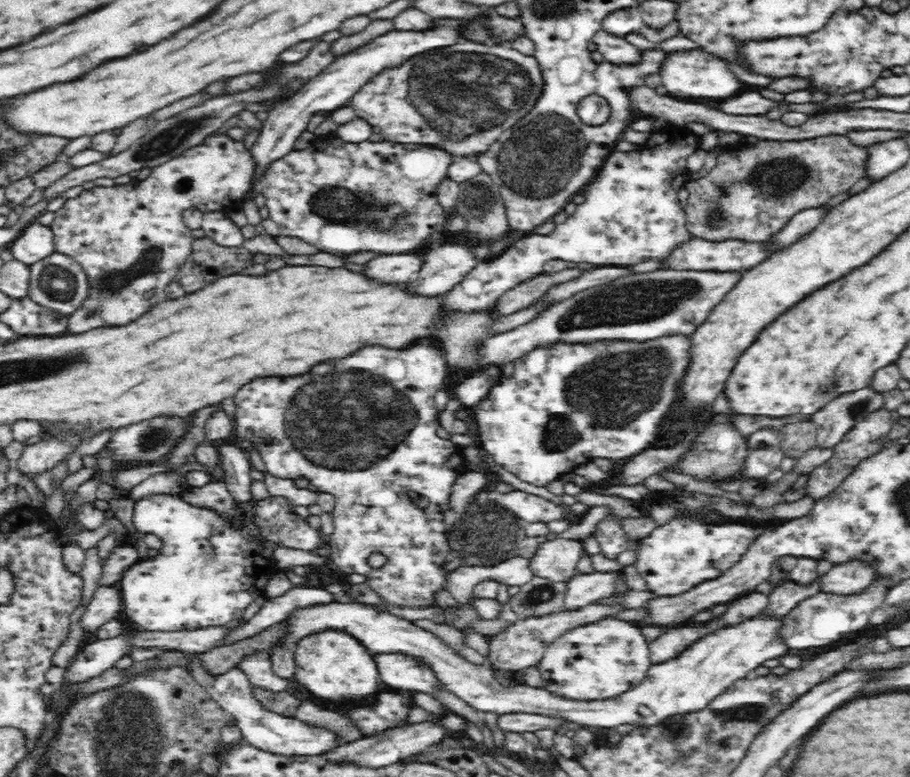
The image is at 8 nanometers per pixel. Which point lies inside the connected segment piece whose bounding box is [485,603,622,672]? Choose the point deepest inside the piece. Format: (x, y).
(524, 643)

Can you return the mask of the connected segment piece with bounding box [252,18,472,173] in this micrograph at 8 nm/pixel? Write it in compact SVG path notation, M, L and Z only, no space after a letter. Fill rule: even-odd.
M440 18L434 20L434 24L428 30L422 32L388 32L380 38L376 38L376 44L362 46L342 58L336 58L322 74L310 80L310 84L304 88L304 92L290 97L280 98L269 110L269 116L261 128L259 137L252 146L254 157L259 163L259 173L261 168L288 154L294 150L294 142L300 138L302 131L308 126L314 114L327 114L349 104L350 98L358 93L359 88L365 85L373 76L378 75L388 66L398 66L402 60L408 60L414 54L432 50L432 48L446 48L458 44L458 40L466 38L466 32L470 28L470 20L456 20L456 18Z

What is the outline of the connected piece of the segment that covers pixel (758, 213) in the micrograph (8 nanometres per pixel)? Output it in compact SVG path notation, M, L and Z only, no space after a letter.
M824 135L806 140L761 140L754 148L733 147L717 157L717 164L704 178L685 185L690 192L686 210L686 230L690 237L711 243L740 240L743 243L772 241L805 208L827 203L847 192L862 178L869 177L869 147L857 146L846 135Z

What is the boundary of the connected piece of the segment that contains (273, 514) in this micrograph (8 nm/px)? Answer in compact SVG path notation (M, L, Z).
M269 498L258 502L258 525L270 542L282 542L286 548L314 550L322 544L322 534L306 524L306 520L294 512L283 498Z

